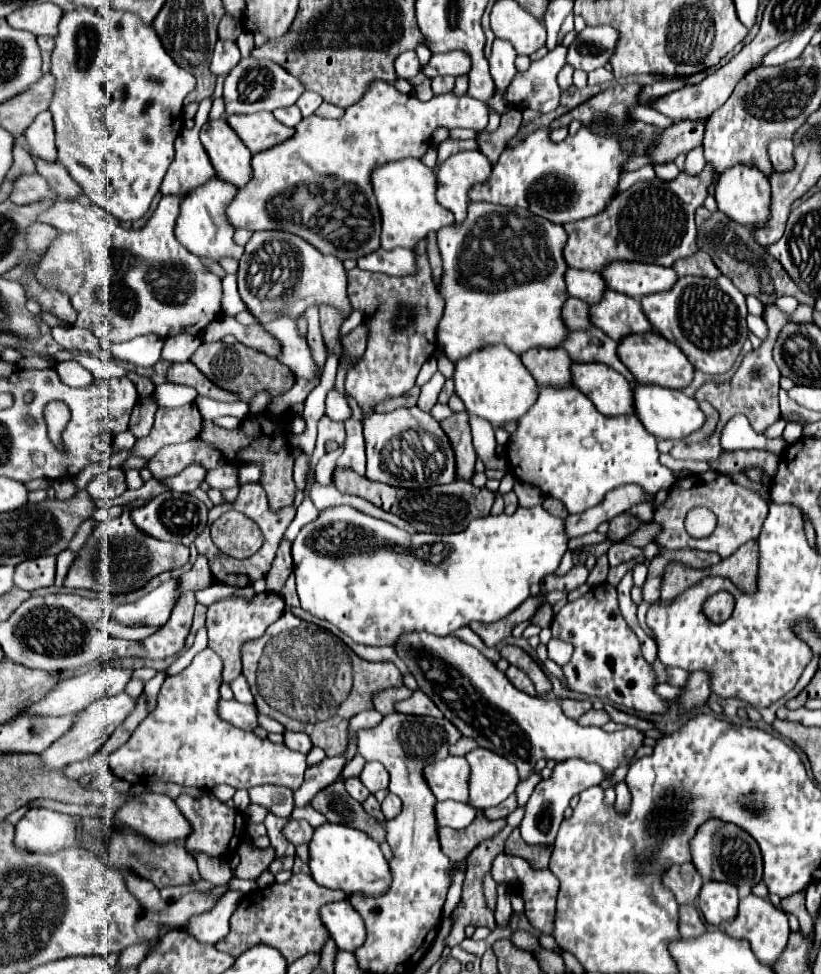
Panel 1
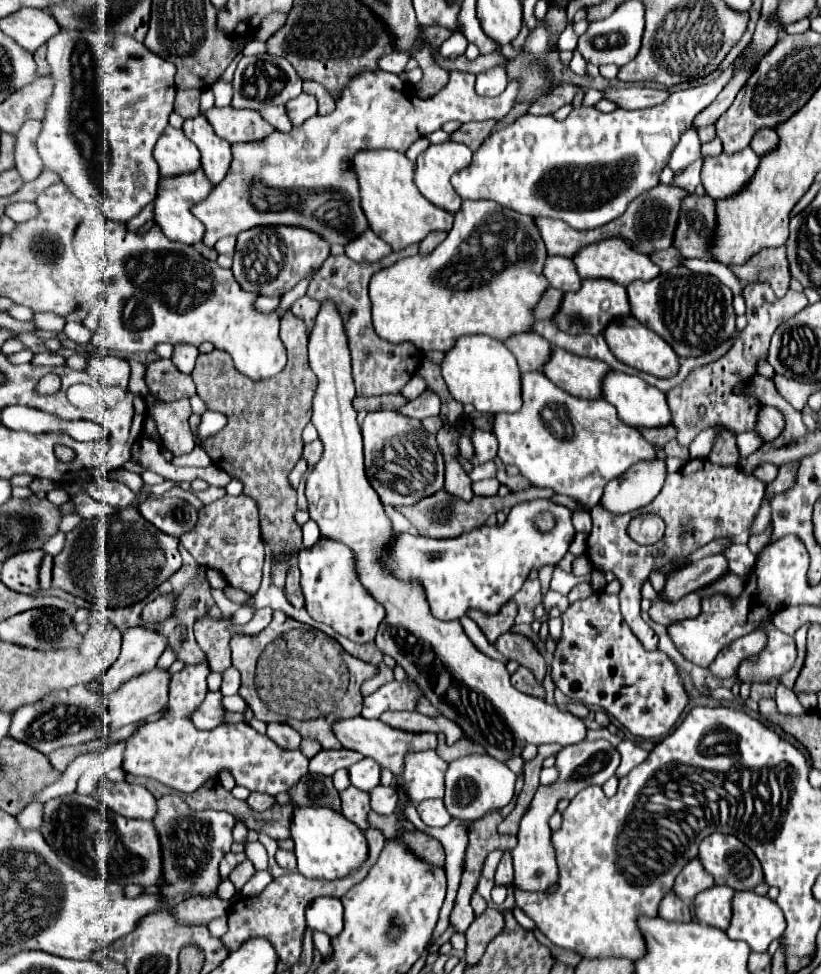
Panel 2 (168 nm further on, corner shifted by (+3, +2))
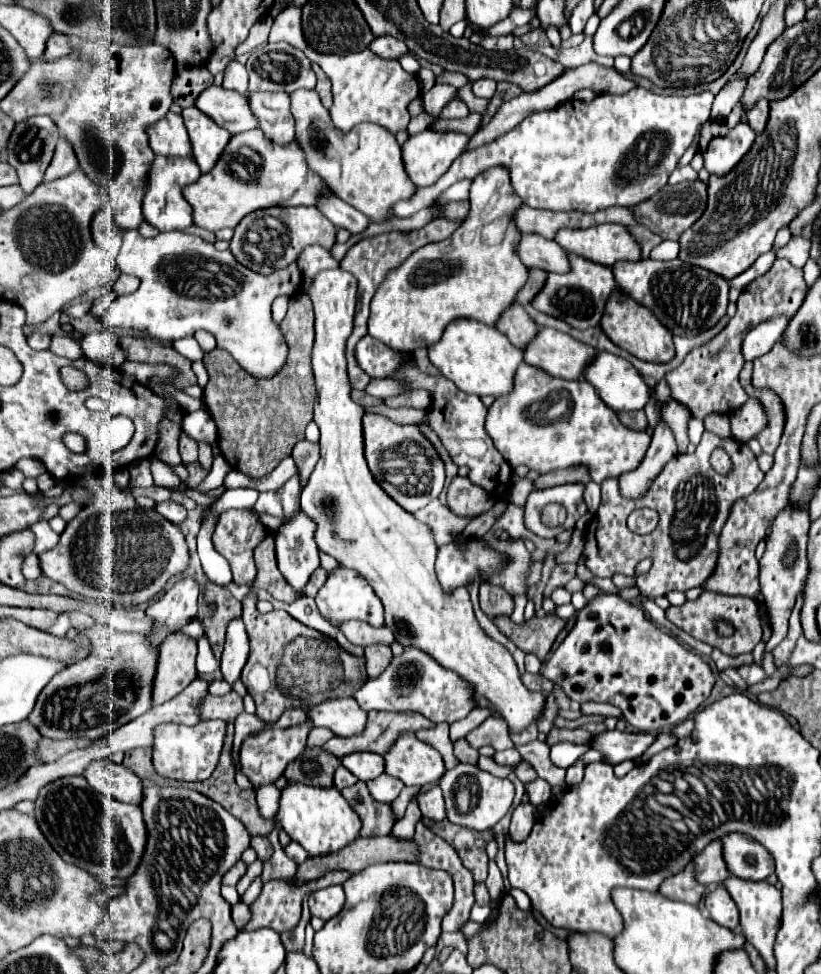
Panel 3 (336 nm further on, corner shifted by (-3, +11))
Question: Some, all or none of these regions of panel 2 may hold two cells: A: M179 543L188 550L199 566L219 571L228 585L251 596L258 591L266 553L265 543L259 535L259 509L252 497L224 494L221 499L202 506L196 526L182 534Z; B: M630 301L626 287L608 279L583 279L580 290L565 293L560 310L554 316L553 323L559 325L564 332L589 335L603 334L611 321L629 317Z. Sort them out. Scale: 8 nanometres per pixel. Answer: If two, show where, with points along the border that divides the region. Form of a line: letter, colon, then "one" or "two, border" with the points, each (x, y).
A: one
B: one

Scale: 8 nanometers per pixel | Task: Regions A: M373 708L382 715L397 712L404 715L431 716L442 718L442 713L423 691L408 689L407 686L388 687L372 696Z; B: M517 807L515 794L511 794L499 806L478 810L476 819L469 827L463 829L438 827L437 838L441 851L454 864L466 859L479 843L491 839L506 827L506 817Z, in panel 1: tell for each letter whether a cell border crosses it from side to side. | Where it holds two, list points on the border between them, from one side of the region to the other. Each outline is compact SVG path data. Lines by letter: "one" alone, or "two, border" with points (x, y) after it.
A: two, border (414, 692), (400, 700), (393, 707), (394, 711)
B: two, border (483, 810), (483, 815), (491, 820), (505, 819)

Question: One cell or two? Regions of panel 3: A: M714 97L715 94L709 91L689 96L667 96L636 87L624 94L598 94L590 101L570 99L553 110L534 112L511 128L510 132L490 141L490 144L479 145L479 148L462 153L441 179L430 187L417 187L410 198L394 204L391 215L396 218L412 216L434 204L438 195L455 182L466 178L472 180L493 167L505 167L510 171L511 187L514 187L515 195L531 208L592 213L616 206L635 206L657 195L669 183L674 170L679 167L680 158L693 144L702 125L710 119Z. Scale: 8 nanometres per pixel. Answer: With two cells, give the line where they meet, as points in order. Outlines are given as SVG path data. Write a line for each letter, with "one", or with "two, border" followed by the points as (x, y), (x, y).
A: one

